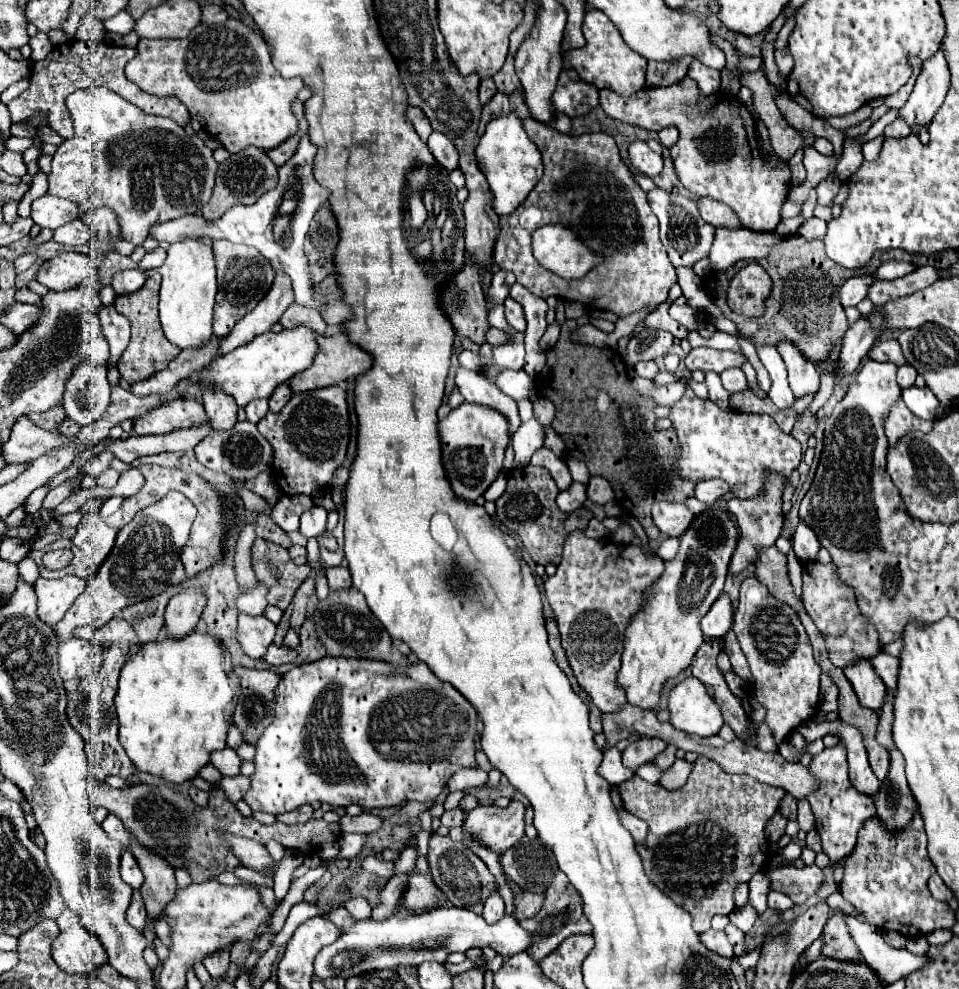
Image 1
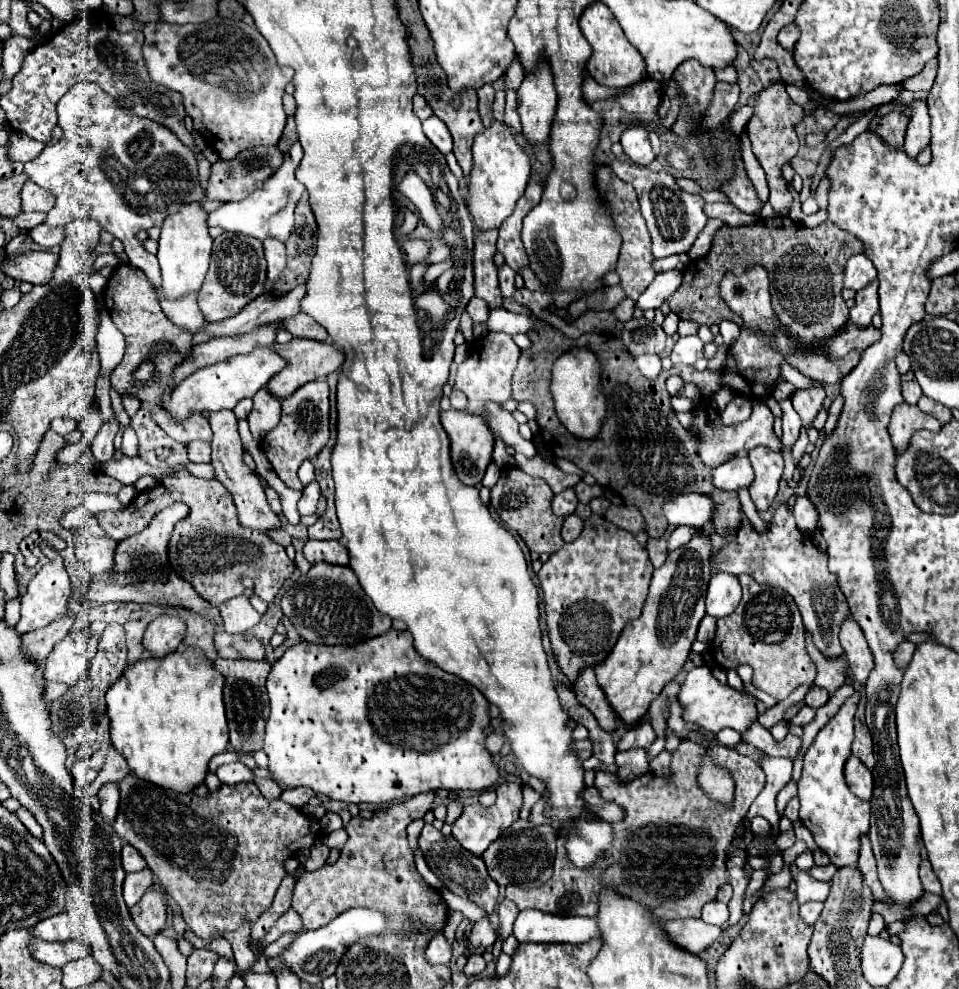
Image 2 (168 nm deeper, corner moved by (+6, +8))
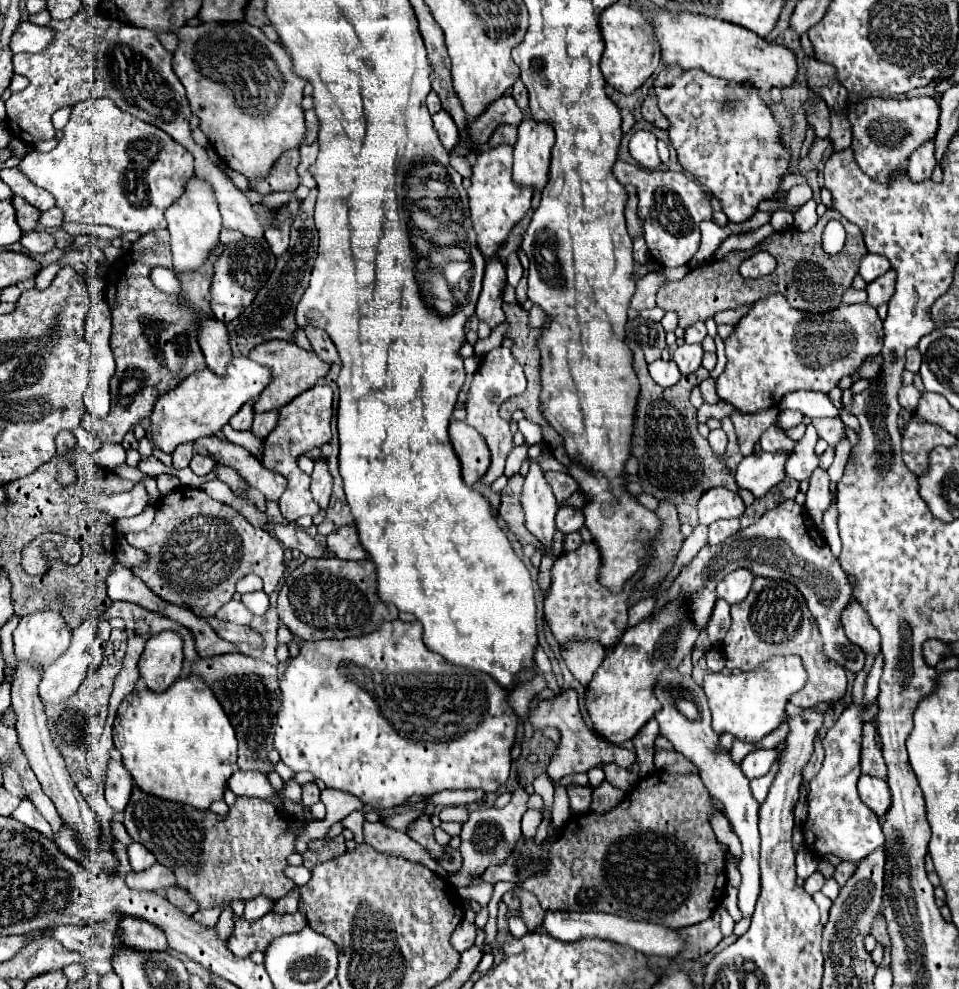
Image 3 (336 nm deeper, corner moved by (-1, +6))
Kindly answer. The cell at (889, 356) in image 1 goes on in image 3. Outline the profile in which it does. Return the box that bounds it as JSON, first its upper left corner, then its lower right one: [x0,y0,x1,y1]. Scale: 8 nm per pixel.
[716,294,882,414]

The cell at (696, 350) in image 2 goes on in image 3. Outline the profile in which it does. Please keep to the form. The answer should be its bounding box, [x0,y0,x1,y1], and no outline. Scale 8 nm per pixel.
[672,344,704,374]

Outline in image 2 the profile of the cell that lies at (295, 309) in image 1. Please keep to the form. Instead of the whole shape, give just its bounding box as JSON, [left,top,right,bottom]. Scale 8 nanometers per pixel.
[287,314,329,342]

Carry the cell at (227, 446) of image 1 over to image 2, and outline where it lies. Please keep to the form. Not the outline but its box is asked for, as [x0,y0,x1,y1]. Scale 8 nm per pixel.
[187,440,211,462]

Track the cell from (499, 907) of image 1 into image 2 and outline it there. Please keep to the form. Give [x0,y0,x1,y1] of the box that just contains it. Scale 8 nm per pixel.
[467,918,495,954]

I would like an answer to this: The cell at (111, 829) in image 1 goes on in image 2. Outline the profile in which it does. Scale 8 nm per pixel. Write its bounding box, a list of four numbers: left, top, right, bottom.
[99,782,119,824]

